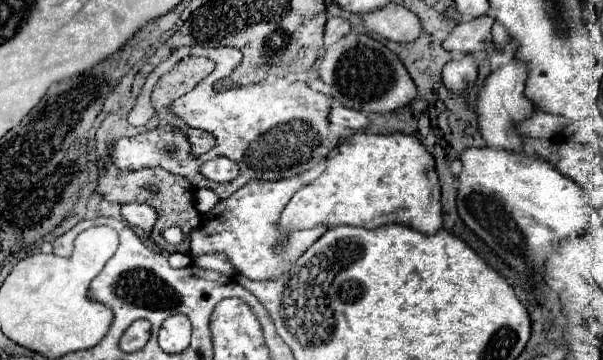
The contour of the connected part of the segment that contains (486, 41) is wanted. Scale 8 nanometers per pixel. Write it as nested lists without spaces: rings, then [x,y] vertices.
[[[480,16],[470,22],[460,22],[452,34],[444,40],[444,48],[448,52],[460,52],[460,54],[474,54],[484,52],[492,46],[492,24],[494,20],[490,16]]]

